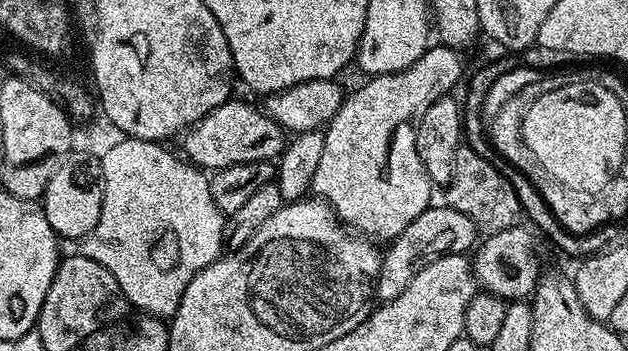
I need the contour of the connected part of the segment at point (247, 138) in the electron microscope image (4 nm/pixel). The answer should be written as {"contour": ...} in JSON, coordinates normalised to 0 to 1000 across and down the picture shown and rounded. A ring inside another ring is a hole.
{"contour":[[[365,279],[354,302],[347,302],[341,313],[334,313],[334,325],[322,333],[315,350],[307,353],[304,365],[291,379],[293,399],[291,442],[298,447],[304,464],[311,467],[320,484],[342,484],[346,479],[358,479],[360,473],[379,473],[385,462],[411,462],[412,456],[438,459],[446,436],[452,430],[455,407],[455,379],[446,362],[443,348],[436,348],[436,336],[430,336],[419,305],[393,296],[389,285],[376,285],[377,279]]]}

